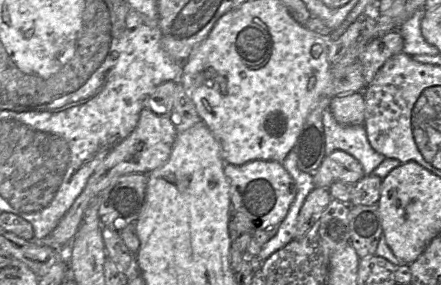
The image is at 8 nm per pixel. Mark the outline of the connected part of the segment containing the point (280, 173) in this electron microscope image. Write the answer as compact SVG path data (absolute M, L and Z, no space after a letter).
M253 160L239 166L225 163L224 174L230 185L231 209L245 218L250 231L278 228L297 192L294 179L282 163L265 160Z

